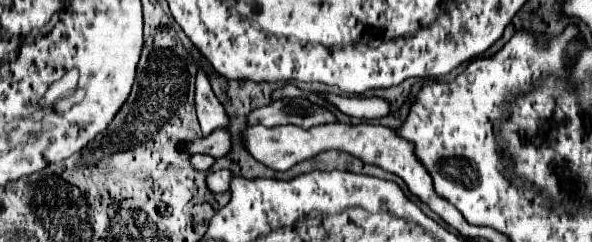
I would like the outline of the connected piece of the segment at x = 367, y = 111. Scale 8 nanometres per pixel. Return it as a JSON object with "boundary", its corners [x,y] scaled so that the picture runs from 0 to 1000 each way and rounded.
{"boundary":[[[547,393],[578,467],[605,492],[639,492],[655,475],[655,417],[642,401],[584,401],[584,393]]]}

